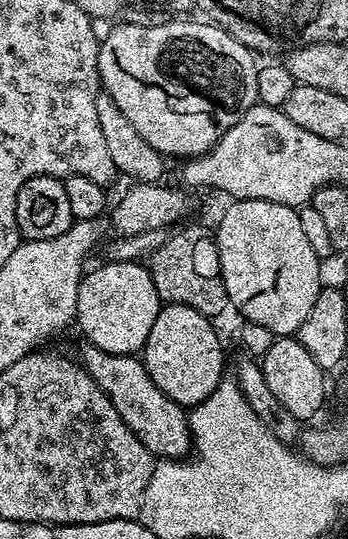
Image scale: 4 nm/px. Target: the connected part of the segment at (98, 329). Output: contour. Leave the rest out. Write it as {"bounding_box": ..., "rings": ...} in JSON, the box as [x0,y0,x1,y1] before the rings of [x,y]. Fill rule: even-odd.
{"bounding_box":[75,261,161,355],"rings":[[[107,261],[95,270],[84,272],[83,281],[77,291],[77,311],[75,321],[84,333],[86,344],[96,345],[101,351],[113,355],[142,354],[143,345],[149,339],[149,331],[153,331],[153,319],[157,319],[161,302],[157,295],[157,287],[153,287],[151,270],[139,261]]]}

